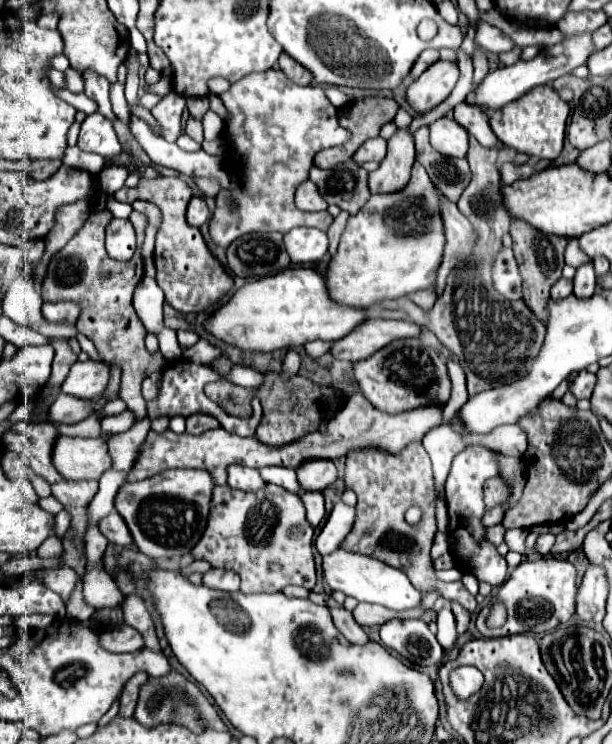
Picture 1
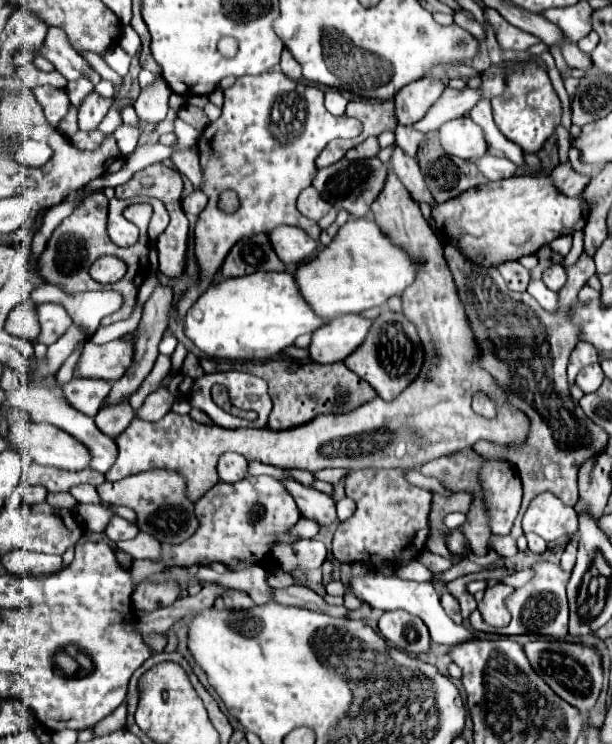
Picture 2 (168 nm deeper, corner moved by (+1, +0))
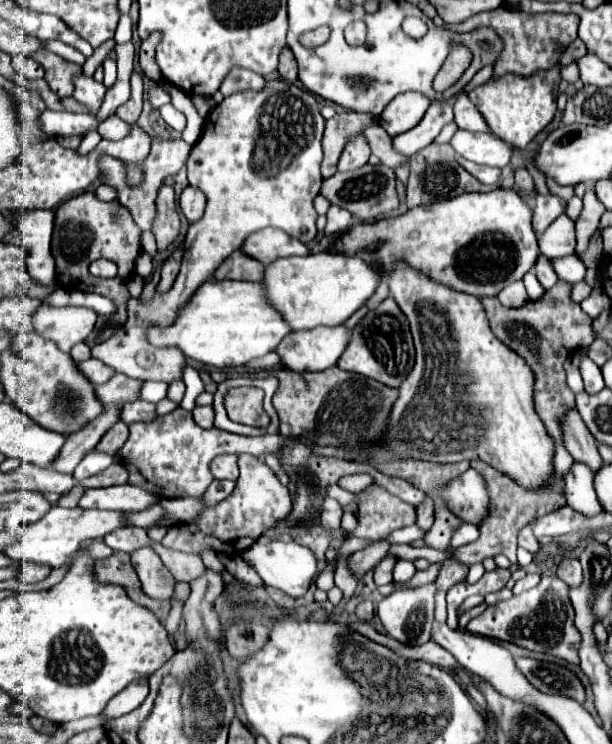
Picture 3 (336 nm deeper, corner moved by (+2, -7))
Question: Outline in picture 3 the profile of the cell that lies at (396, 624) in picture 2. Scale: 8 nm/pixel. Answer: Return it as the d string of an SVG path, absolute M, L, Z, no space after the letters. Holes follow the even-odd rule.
M436 582L422 584L418 588L408 588L408 590L398 590L386 596L378 604L378 616L386 628L386 634L396 638L398 642L404 644L424 644L432 636L432 620L434 620L434 596L438 592Z

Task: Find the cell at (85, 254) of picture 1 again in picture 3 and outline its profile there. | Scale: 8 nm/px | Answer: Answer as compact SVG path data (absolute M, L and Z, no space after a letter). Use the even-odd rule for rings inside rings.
M88 190L62 202L56 208L52 236L52 252L56 256L56 280L64 288L78 288L86 292L94 290L110 298L118 310L118 316L110 318L110 324L124 324L126 320L126 300L130 294L124 286L124 280L134 274L134 258L140 250L140 228L118 200L102 202L96 198L94 192ZM98 258L108 258L116 262L118 276L114 280L98 280L88 272L88 264Z

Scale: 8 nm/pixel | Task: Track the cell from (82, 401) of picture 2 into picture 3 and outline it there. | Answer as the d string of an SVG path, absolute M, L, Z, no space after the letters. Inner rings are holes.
M114 374L110 382L96 386L96 396L100 396L100 402L104 406L122 404L128 400L138 400L142 384L144 384L142 380L130 378L126 374Z

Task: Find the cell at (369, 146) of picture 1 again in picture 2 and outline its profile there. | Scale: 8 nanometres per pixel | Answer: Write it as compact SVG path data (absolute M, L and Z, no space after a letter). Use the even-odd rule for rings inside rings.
M369 137L361 145L357 145L357 147L351 149L347 153L347 159L371 159L377 153L379 153L379 141L377 141L377 137Z

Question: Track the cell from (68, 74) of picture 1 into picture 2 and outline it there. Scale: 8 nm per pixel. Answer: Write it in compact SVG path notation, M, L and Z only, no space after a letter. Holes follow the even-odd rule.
M37 69L37 85L53 85L53 87L65 89L67 87L67 79L61 73L57 73L57 71L43 73L43 71Z

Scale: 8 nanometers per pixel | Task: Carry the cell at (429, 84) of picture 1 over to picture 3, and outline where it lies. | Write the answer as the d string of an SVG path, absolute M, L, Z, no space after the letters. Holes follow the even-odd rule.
M418 92L400 94L384 108L384 112L378 118L378 124L390 136L408 132L422 120L428 106L430 106L430 100L426 96L420 96Z

